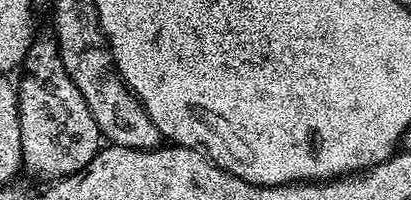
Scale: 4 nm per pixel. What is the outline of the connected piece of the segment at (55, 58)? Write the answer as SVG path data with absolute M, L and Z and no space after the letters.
M53 38L35 39L20 65L21 72L22 81L19 79L16 87L22 168L45 182L60 180L86 168L98 153L100 133L88 102L84 102L80 90L76 90L76 82L68 78L68 70L60 62L57 42Z

